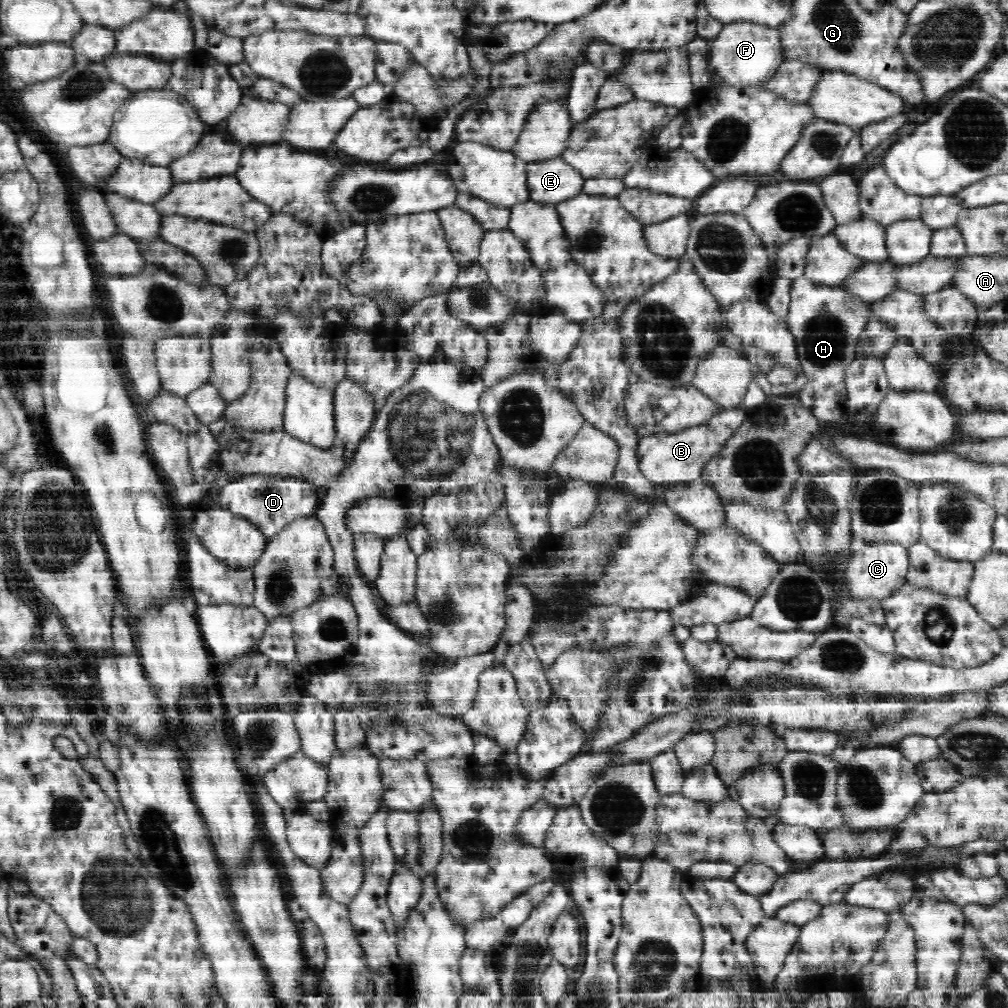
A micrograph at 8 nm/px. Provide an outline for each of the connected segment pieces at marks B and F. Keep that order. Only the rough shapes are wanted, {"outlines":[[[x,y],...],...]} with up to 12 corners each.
{"outlines":[[[722,409],[680,431],[644,435],[640,470],[655,484],[698,480],[746,420]],[[723,25],[709,66],[724,84],[762,86],[784,62],[781,34]]]}

